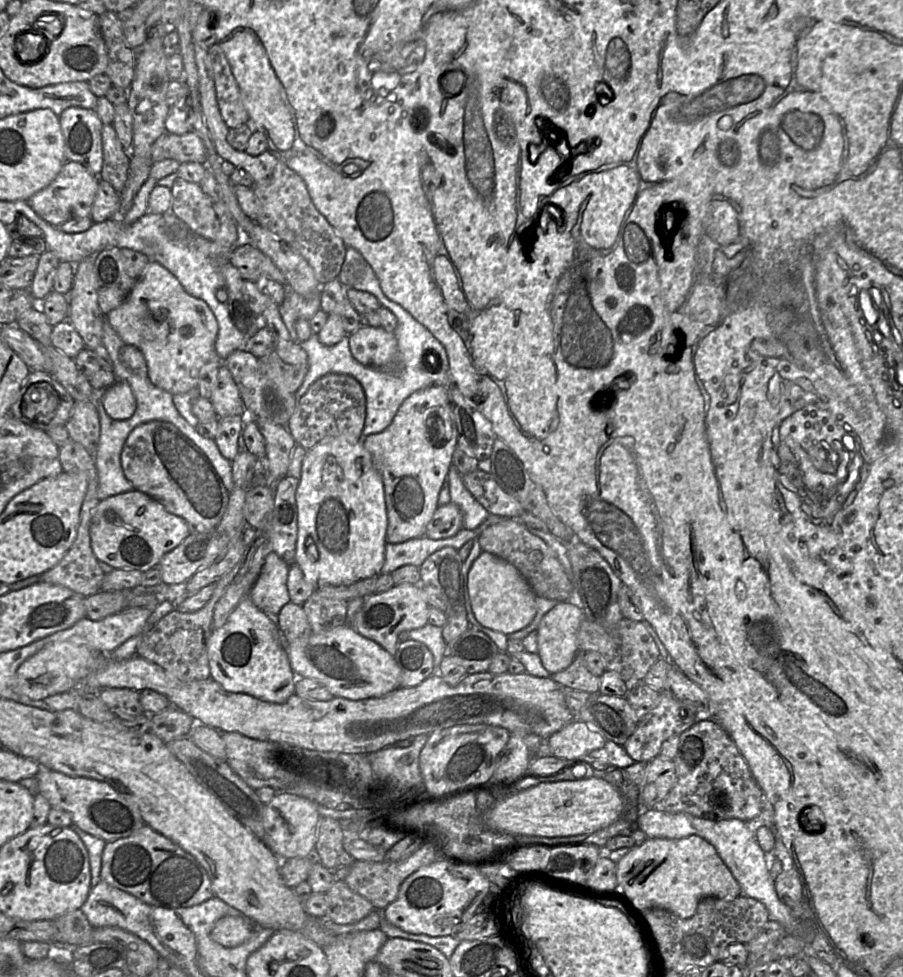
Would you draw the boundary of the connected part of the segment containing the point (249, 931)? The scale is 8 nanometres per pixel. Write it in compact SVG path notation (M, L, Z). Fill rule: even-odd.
M243 915L225 916L215 923L211 938L225 948L235 948L251 938L255 927Z

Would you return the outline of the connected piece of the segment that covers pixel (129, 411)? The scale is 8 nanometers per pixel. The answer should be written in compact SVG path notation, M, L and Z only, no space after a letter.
M116 380L113 385L98 394L95 398L96 404L99 399L102 399L106 412L114 420L127 420L131 418L137 408L136 398L130 385L125 381Z

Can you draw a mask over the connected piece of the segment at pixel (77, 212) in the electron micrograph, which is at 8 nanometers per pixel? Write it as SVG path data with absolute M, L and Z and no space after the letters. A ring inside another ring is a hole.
M67 161L56 178L27 202L43 220L52 226L59 227L70 220L90 217L99 182L99 177L92 174L83 165Z

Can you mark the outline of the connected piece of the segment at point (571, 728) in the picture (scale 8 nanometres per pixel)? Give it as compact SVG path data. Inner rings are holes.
M574 720L546 741L551 756L566 759L570 763L585 761L591 765L594 759L587 755L602 748L607 740L587 723Z

